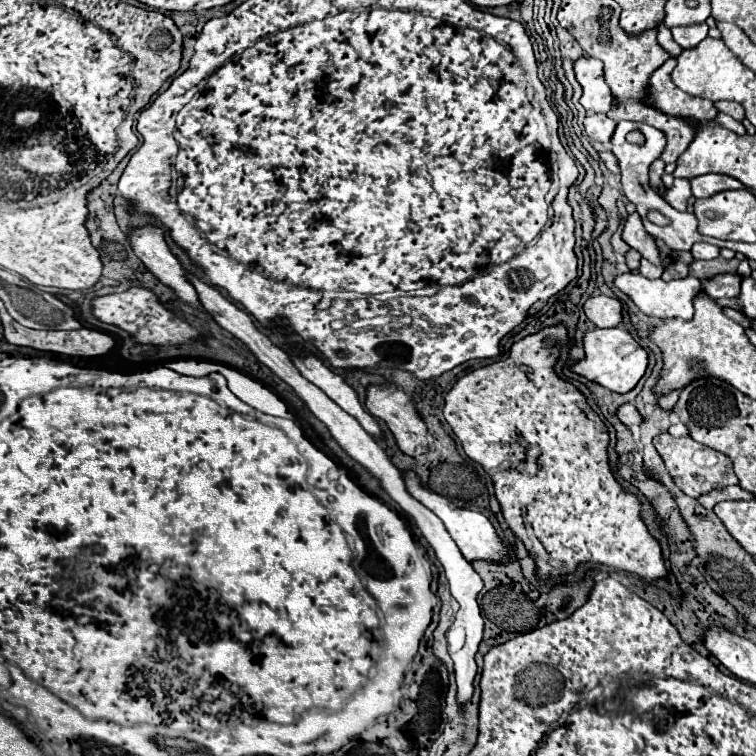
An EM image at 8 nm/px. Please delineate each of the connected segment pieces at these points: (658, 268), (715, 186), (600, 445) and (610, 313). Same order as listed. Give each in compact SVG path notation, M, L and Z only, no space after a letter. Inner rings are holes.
M642 259L642 261L640 261L640 273L642 273L644 277L648 277L648 279L658 279L658 277L664 273L664 267L662 267L662 265L654 265L654 263L650 263L648 259Z
M700 175L690 179L692 183L692 195L694 197L710 197L718 191L728 191L728 189L744 189L744 185L738 179L732 179L728 175Z
M564 325L546 327L522 341L516 341L506 361L474 369L456 381L446 395L444 417L460 439L466 455L472 461L478 461L492 477L496 497L510 531L524 541L530 555L536 559L538 579L572 573L582 561L604 563L614 569L634 573L646 581L666 577L662 551L640 519L638 499L632 493L626 493L610 471L606 453L610 437L606 425L586 405L584 395L574 385L562 381L552 369L560 347L568 343ZM518 439L524 441L522 447L538 445L544 451L540 457L540 471L532 477L524 469L526 453L522 449L514 449L518 447Z
M590 297L584 303L584 313L596 327L618 327L622 323L622 303L616 297Z

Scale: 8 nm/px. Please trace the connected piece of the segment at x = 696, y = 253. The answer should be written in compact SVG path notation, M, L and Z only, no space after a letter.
M696 243L692 247L692 257L694 259L716 259L720 255L720 249L716 245L708 245L708 243Z

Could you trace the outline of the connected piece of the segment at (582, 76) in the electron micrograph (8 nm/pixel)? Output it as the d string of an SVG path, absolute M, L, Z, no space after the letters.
M580 57L574 61L574 73L582 85L580 103L590 113L608 113L612 109L612 91L602 75L602 61L594 57Z

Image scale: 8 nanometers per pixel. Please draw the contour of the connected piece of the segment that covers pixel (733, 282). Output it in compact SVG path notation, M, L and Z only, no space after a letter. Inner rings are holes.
M716 273L714 277L700 279L702 291L706 291L714 299L724 299L724 297L736 297L740 289L742 277L736 273Z

